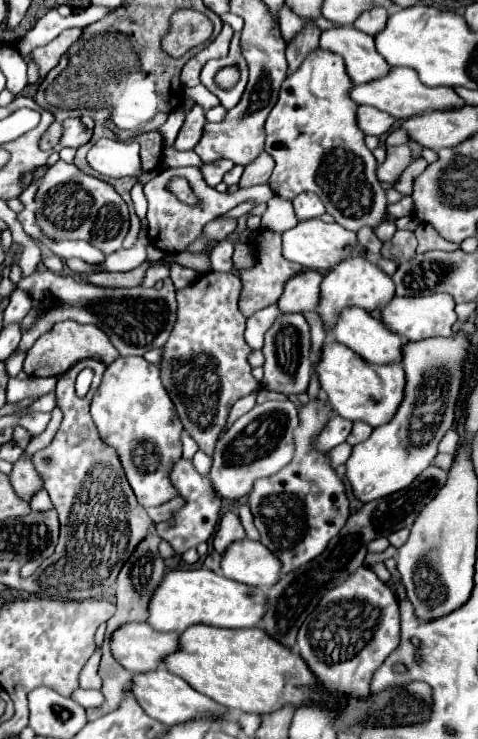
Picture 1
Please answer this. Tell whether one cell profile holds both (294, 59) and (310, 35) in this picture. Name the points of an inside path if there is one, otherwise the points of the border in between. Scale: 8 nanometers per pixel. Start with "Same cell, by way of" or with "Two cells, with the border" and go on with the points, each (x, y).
Same cell, by way of (304, 50)

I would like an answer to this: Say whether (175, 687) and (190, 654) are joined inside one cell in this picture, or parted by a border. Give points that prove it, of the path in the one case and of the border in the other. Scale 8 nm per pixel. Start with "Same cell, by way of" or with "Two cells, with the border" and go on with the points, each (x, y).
Two cells, with the border (162, 665), (170, 673), (184, 679), (192, 689), (199, 691), (202, 695), (206, 695), (206, 697), (215, 701), (218, 705), (223, 705), (231, 712)

